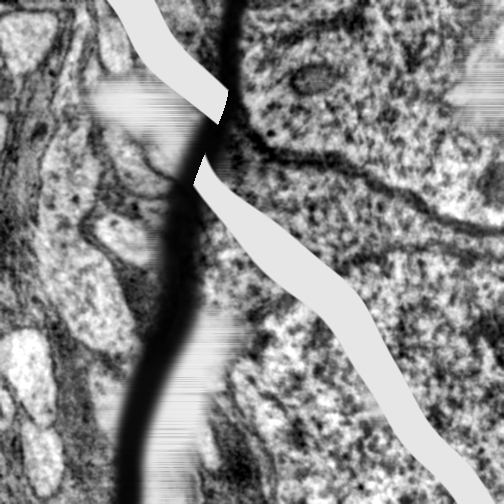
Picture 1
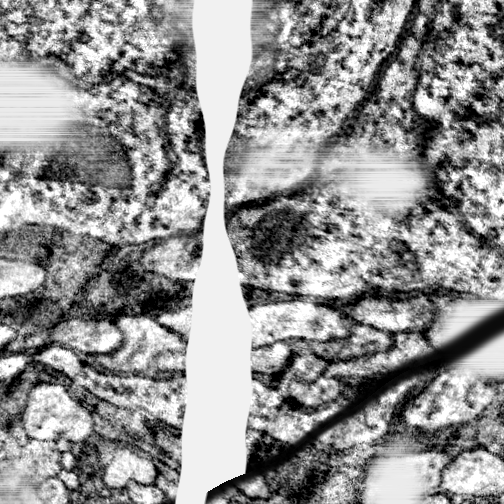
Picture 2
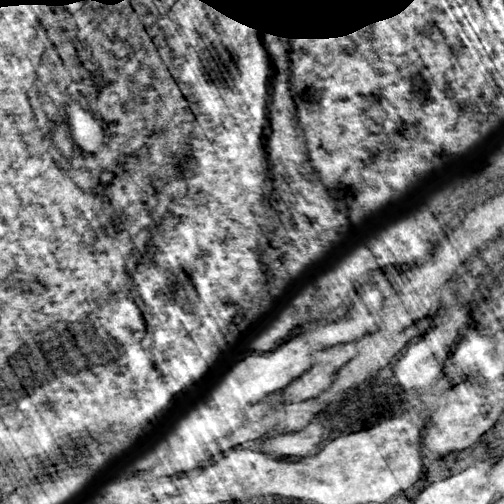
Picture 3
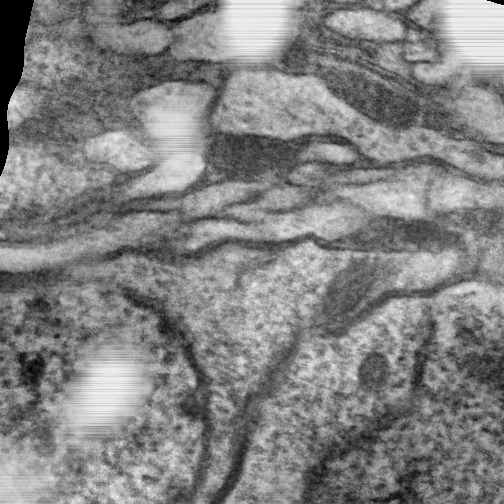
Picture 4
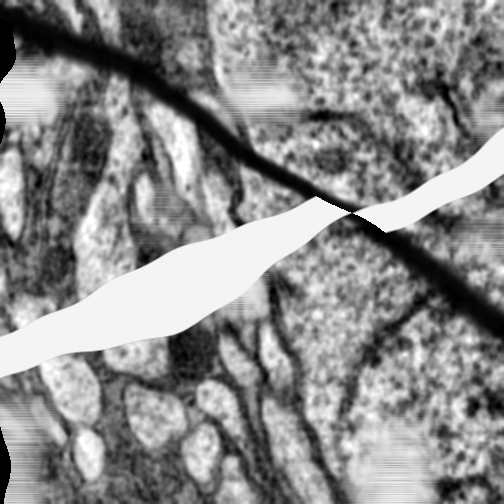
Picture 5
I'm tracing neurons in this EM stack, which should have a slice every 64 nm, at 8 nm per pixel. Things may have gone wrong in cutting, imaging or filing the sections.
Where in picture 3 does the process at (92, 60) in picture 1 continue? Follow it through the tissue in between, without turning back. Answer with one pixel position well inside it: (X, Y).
(188, 428)

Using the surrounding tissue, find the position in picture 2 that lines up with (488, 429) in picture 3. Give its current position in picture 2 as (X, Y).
(456, 425)

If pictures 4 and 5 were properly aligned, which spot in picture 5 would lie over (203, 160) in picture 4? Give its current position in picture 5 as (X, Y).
(202, 382)

